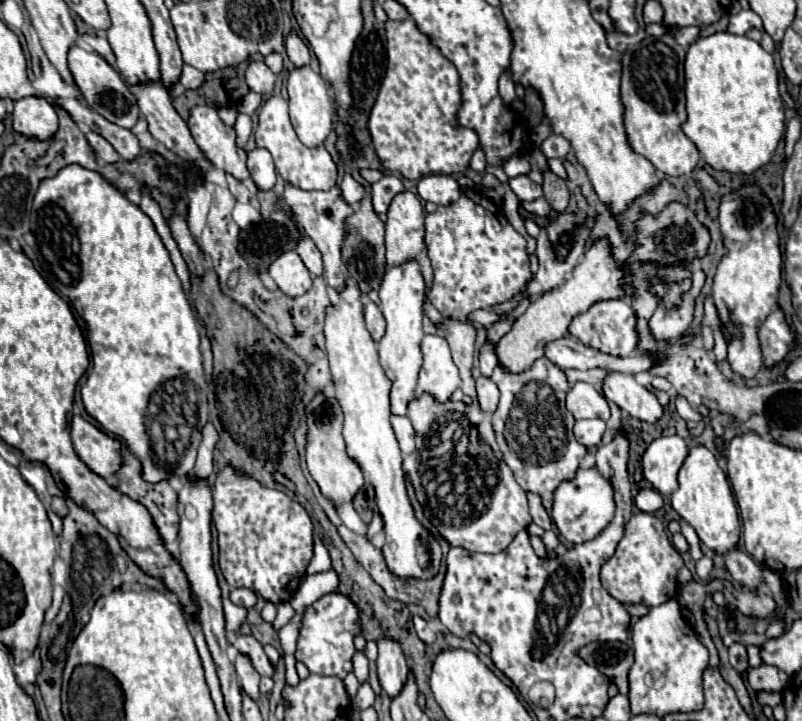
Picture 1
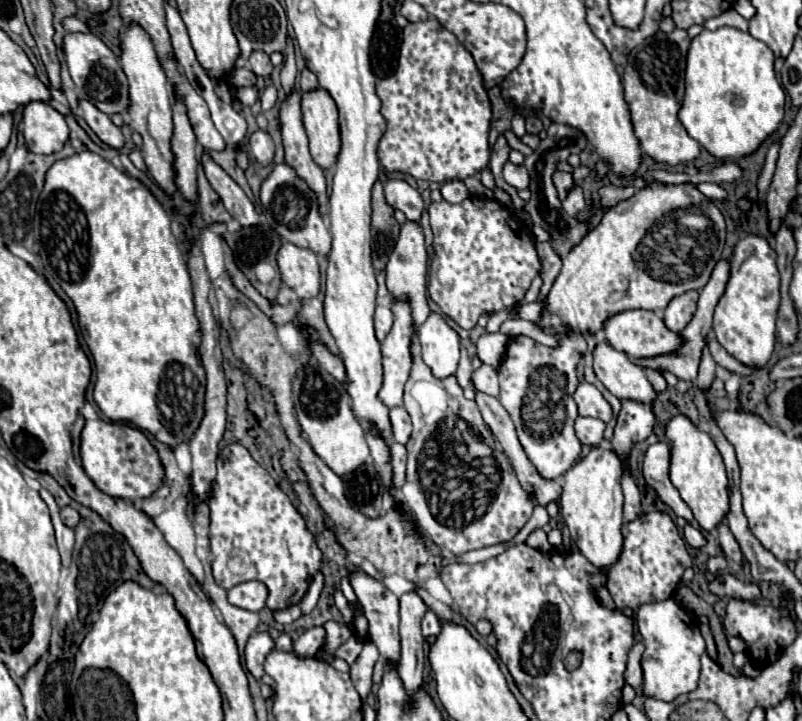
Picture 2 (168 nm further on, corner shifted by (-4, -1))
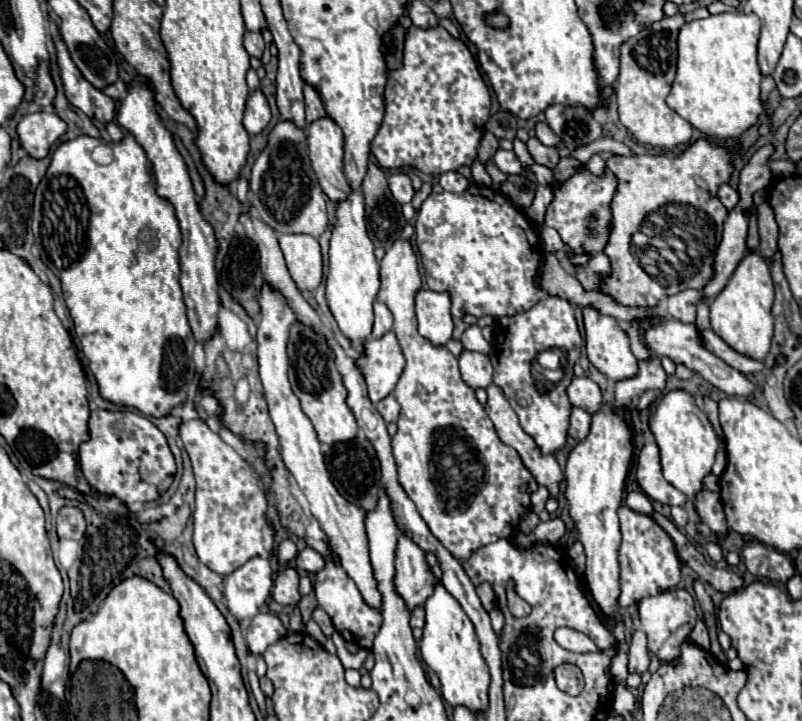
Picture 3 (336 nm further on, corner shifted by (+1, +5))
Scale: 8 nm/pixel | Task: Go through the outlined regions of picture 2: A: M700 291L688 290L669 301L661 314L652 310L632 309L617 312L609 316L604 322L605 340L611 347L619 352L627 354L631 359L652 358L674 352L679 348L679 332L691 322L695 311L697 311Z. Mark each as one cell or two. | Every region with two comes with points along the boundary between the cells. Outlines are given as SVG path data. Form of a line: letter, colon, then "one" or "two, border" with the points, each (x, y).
A: two, border (661, 314), (664, 324), (672, 331), (678, 333)

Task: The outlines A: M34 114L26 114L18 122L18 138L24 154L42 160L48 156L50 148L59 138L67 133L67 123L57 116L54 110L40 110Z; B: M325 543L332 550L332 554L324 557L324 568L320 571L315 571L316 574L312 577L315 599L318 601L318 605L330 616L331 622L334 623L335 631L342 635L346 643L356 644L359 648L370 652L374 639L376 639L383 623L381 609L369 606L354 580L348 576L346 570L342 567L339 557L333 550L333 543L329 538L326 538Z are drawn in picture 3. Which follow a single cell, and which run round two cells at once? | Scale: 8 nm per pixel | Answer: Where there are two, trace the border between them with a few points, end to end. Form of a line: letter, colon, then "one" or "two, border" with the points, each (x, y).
A: one
B: one

